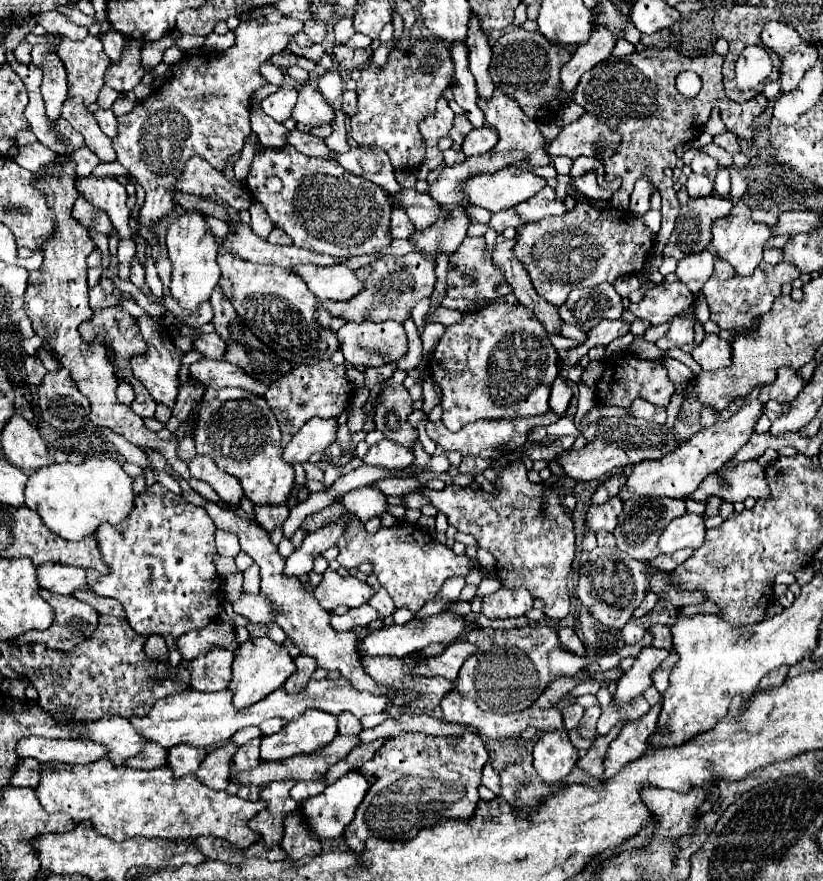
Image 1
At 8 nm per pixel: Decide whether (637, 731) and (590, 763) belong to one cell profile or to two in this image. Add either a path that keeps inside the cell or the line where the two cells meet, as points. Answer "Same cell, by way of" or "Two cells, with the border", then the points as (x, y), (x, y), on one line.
Two cells, with the border (603, 779), (603, 763), (607, 751), (611, 741), (617, 738), (624, 724)

